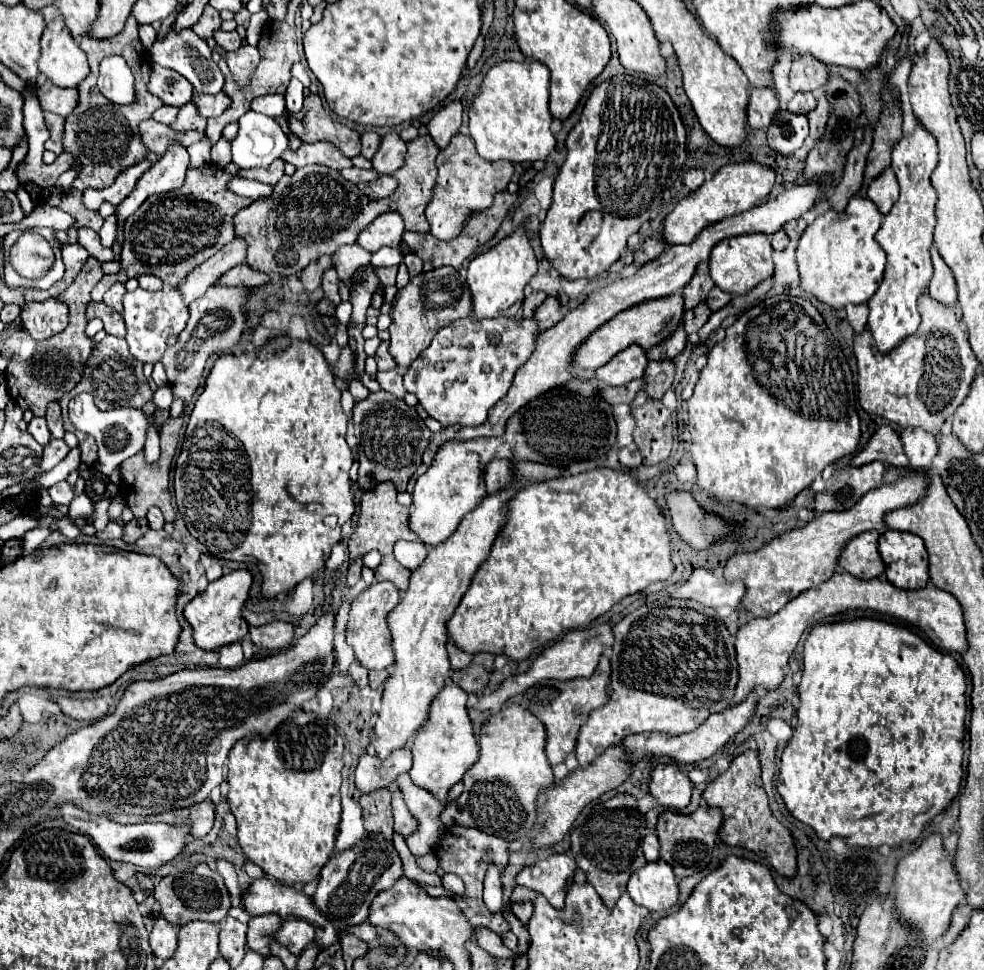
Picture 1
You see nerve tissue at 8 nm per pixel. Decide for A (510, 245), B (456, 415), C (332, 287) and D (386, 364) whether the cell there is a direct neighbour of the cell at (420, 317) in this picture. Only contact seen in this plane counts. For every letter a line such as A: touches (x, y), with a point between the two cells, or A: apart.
A: touches (471, 295)
B: touches (434, 336)
C: apart
D: touches (391, 354)

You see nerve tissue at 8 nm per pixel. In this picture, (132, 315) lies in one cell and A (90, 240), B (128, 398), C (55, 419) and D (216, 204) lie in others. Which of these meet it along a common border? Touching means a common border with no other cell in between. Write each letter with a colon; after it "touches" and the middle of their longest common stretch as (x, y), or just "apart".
A: apart
B: touches (131, 353)
C: apart
D: touches (170, 284)

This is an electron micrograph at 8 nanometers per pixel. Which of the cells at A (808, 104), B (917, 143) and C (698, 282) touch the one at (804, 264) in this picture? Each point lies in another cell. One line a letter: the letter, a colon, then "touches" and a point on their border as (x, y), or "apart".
A: apart
B: touches (885, 258)
C: apart

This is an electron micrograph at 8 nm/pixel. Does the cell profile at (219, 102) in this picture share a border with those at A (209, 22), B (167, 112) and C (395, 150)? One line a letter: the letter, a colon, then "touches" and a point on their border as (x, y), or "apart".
A: apart
B: apart
C: apart

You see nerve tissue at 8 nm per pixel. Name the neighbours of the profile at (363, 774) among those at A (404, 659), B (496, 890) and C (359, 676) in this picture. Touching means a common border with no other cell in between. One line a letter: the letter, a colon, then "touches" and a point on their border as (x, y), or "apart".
A: touches (390, 754)
B: apart
C: apart

